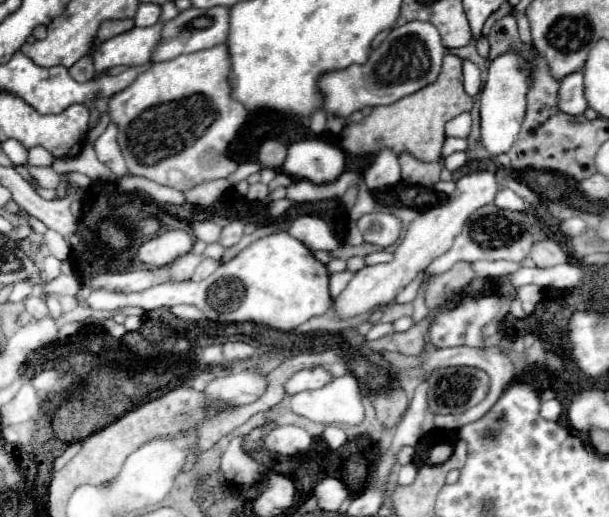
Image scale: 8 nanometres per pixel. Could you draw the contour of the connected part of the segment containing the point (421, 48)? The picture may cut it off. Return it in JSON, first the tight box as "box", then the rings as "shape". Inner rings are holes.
{"box":[317,22,445,120],"shape":[[[407,22],[399,28],[393,28],[385,42],[369,54],[365,64],[353,64],[345,70],[325,72],[317,80],[319,94],[323,96],[323,110],[331,116],[341,116],[349,120],[349,116],[365,106],[381,106],[393,104],[399,98],[421,90],[423,86],[435,82],[441,60],[445,56],[445,46],[441,44],[439,32],[429,22]]]}

